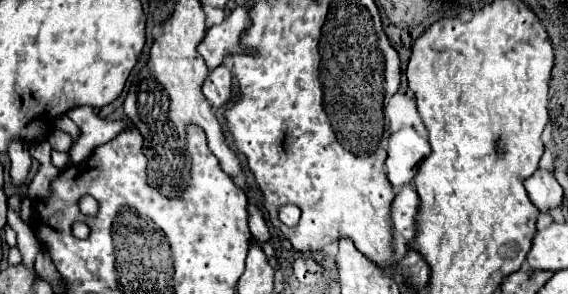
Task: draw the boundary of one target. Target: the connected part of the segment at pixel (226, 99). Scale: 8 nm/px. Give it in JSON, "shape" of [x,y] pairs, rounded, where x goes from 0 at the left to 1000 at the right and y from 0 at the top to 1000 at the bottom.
{"shape":[[[398,221],[370,241],[370,255],[366,255],[356,310],[359,310],[366,350],[377,371],[394,371],[401,350],[408,350],[415,337],[408,269],[412,269],[408,241]]]}

